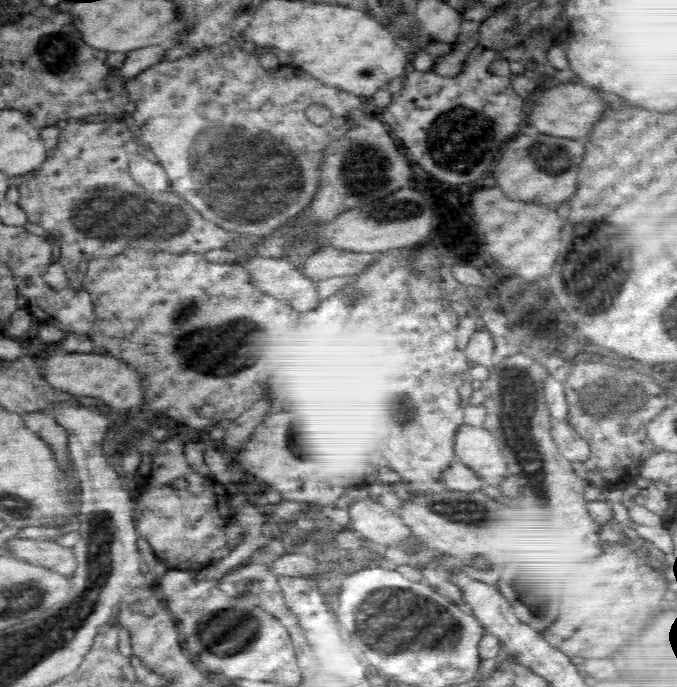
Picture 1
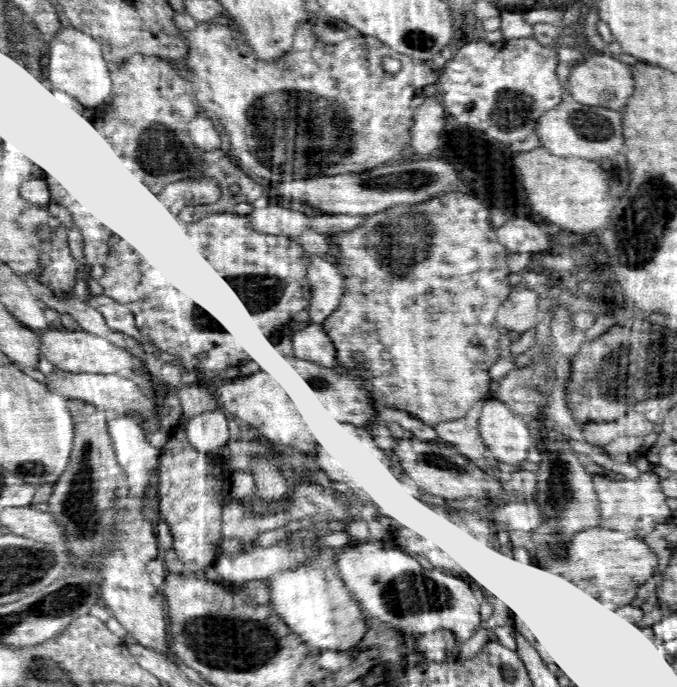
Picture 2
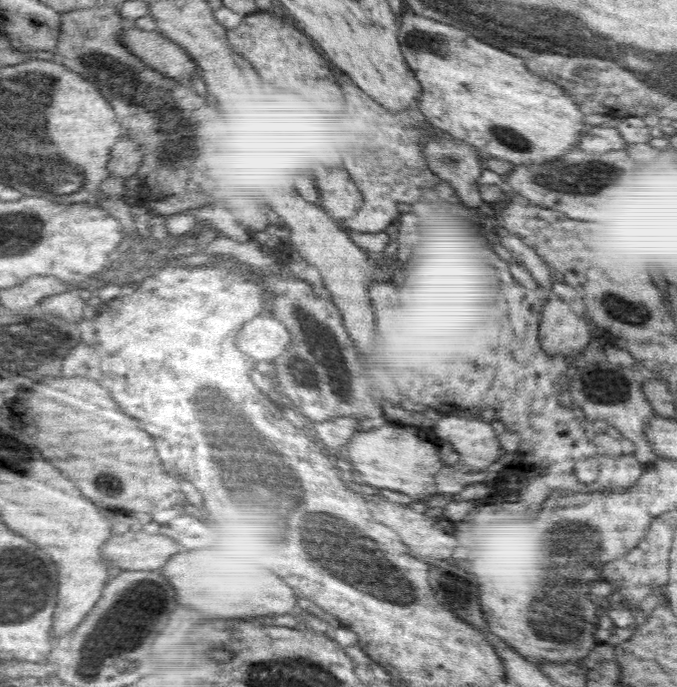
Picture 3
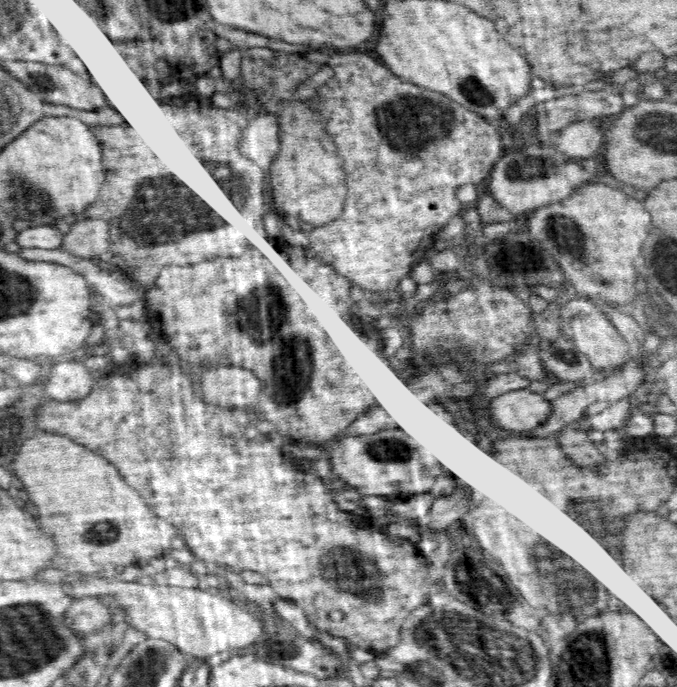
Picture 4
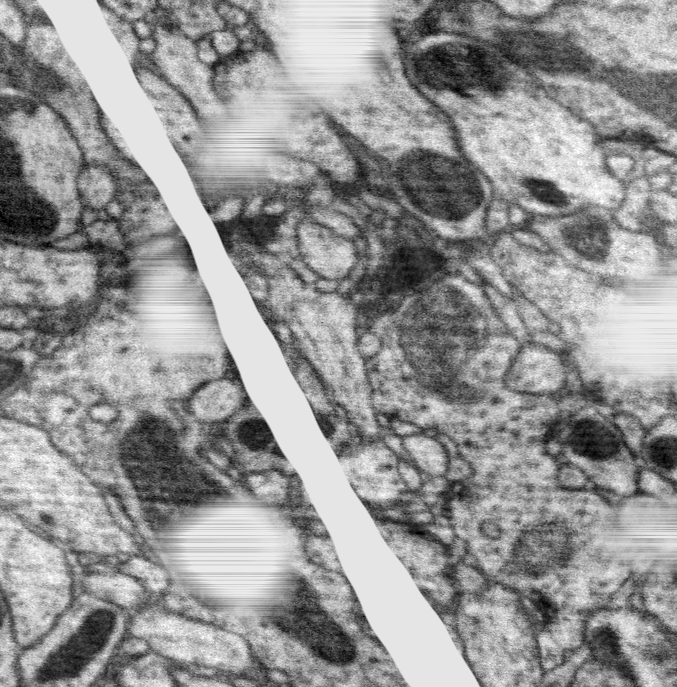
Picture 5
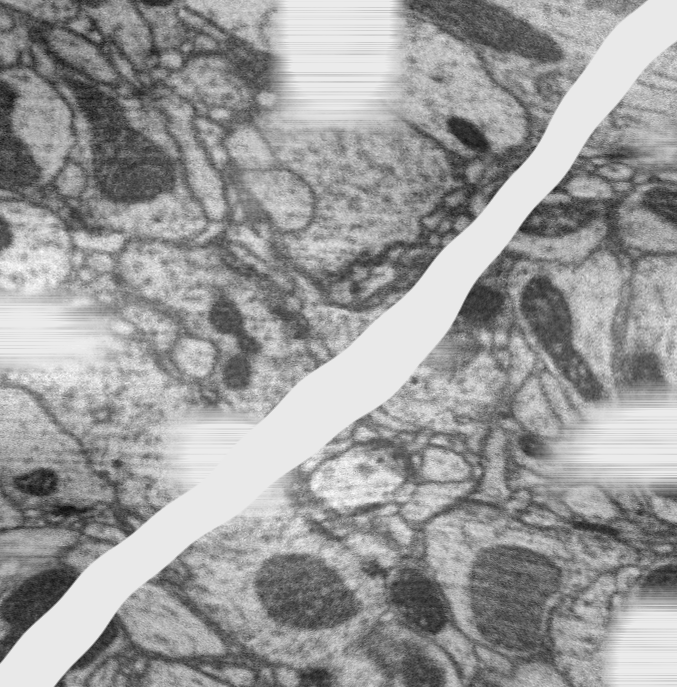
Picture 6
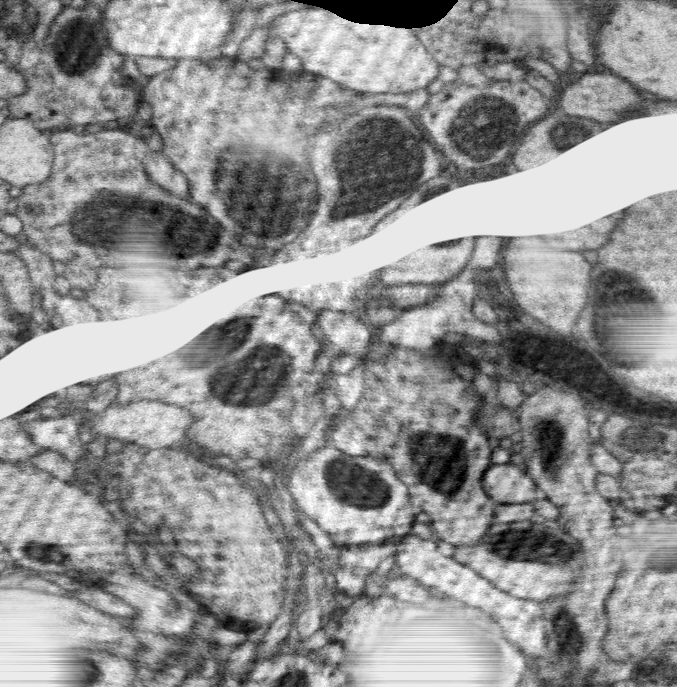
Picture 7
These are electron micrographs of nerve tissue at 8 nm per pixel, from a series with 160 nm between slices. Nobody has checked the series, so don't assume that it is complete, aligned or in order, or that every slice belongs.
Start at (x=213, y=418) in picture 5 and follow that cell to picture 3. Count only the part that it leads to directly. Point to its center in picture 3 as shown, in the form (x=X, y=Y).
(x=264, y=338)

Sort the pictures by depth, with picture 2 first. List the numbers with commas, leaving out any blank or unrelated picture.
2, 1, 7, 4, 6, 3, 5

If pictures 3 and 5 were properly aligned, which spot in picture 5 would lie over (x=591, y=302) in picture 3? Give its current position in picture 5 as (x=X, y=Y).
(x=576, y=351)

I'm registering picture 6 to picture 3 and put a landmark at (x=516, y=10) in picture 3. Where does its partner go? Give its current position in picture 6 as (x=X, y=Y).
(x=499, y=15)

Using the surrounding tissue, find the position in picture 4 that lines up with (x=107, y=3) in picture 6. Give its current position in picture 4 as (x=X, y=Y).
(x=136, y=23)

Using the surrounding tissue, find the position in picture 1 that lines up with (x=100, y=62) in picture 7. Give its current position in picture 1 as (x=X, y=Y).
(x=95, y=57)

